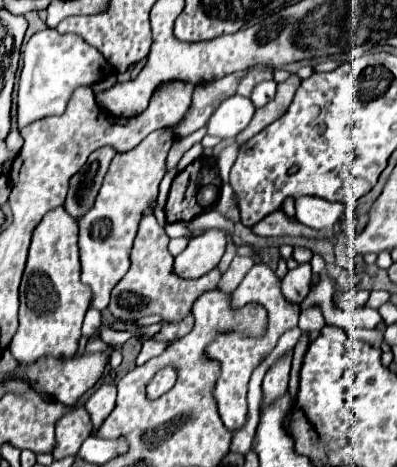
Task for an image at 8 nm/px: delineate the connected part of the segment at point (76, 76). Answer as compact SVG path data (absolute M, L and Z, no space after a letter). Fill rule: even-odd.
M50 27L34 33L24 49L16 113L18 129L42 117L62 115L74 89L92 87L94 83L106 79L112 73L114 67L106 61L106 57L100 51L94 51L94 47L88 45L86 41L80 41L80 35L74 33L62 35Z

